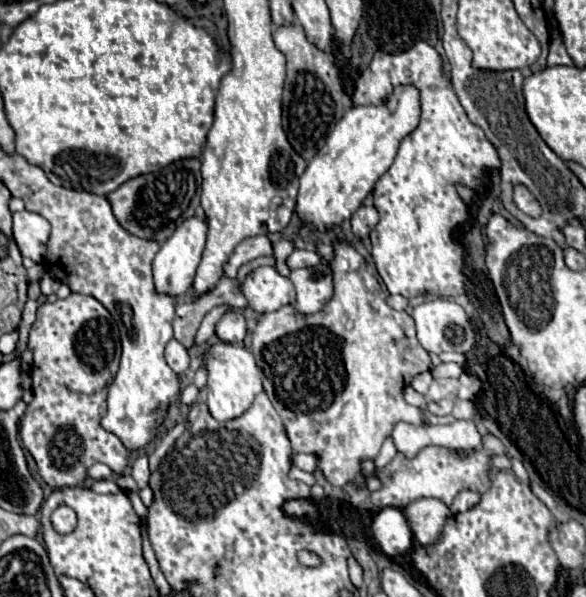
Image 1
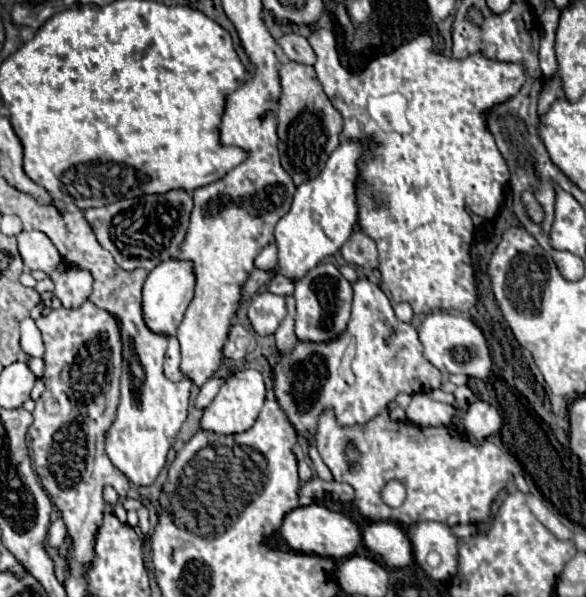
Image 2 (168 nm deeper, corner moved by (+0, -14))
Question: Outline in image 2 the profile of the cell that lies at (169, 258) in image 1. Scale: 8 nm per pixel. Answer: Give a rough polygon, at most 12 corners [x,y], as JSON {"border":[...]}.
{"border":[[173,258],[143,286],[143,318],[173,336],[193,298],[195,268]]}

